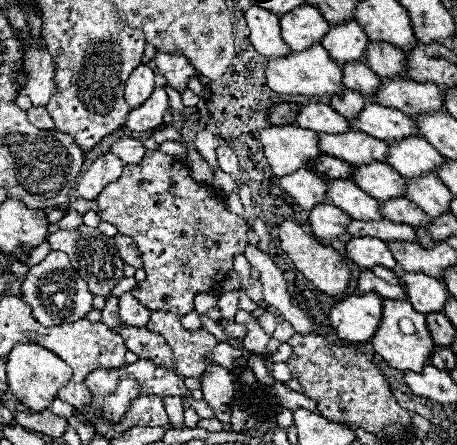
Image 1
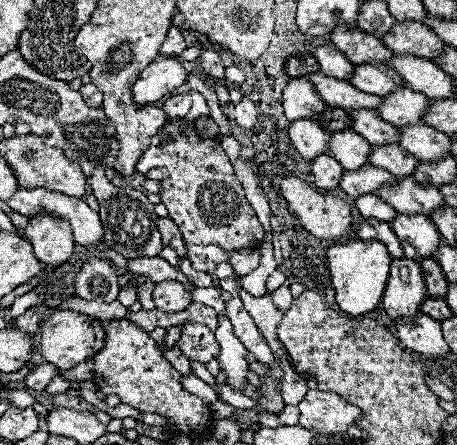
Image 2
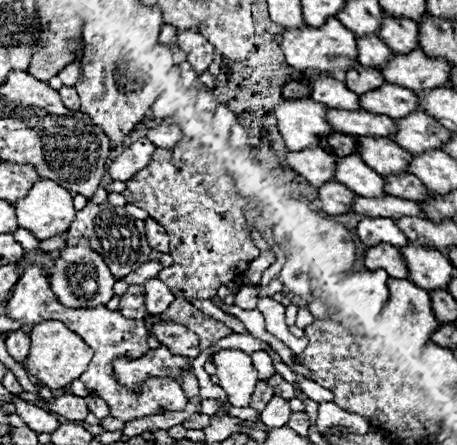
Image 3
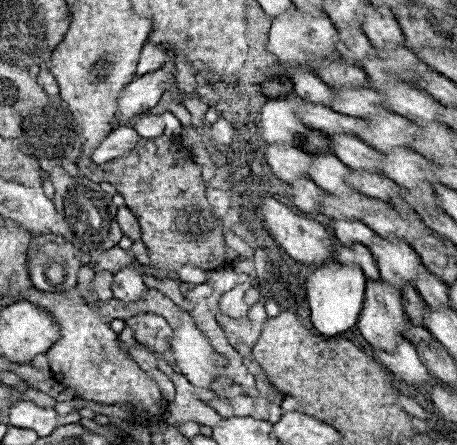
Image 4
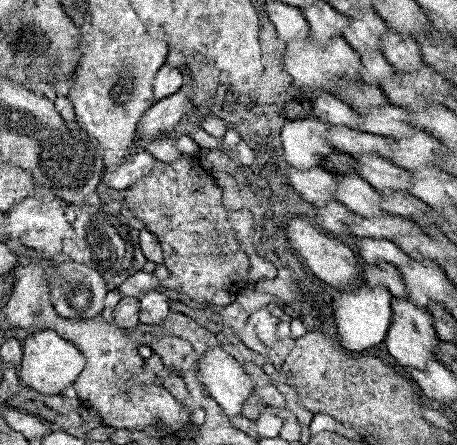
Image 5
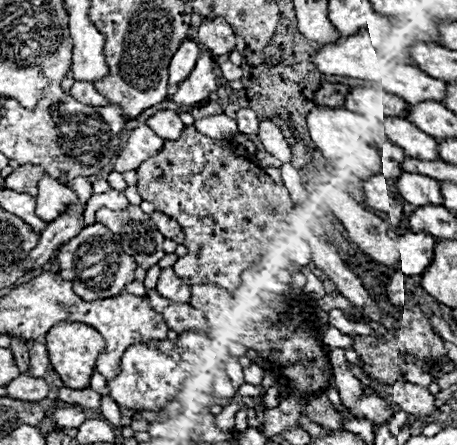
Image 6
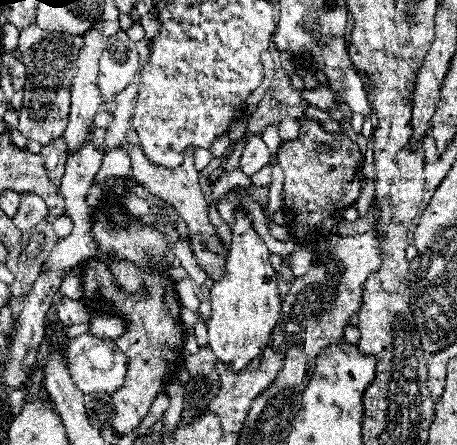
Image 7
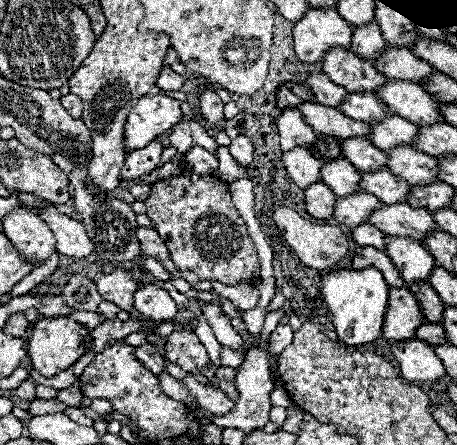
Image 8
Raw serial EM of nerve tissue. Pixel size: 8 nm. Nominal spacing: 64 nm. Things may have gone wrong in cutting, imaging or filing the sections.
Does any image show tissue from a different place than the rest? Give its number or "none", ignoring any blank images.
7

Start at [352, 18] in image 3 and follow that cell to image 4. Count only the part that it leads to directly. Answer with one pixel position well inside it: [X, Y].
[347, 9]

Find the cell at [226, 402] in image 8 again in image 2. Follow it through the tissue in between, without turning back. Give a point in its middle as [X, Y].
[236, 399]

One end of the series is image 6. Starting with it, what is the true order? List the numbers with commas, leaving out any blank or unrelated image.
6, 1, 3, 5, 4, 2, 8

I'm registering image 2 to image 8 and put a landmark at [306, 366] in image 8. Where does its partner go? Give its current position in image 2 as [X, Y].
[305, 334]

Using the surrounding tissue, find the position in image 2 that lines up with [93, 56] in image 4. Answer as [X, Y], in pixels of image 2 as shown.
[119, 35]

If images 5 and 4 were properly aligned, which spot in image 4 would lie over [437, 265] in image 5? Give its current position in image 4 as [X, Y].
[413, 251]

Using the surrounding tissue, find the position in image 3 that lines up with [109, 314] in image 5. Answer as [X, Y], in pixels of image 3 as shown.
[116, 305]

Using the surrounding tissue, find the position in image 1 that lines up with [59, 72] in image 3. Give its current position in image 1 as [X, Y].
[28, 92]

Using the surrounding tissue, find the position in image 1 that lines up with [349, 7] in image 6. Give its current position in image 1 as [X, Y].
[304, 28]

